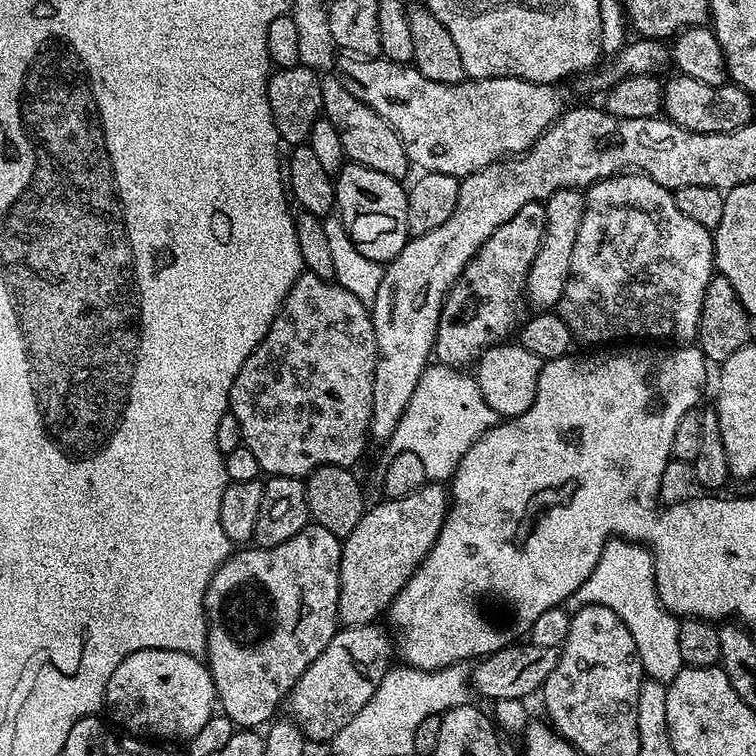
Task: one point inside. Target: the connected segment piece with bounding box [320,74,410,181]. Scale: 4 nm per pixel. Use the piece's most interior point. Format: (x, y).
(367, 139)

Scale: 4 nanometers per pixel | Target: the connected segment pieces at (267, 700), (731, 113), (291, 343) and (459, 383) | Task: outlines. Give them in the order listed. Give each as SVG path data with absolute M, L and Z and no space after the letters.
M312 522L307 528L303 528L294 538L279 544L277 548L261 548L259 546L248 546L243 550L233 551L228 560L214 574L210 586L204 595L204 613L208 619L208 646L206 649L206 663L212 672L214 686L216 687L216 698L218 708L223 715L232 719L233 725L240 730L256 730L267 725L277 715L276 712L292 695L292 688L306 674L310 662L330 646L330 638L338 630L338 590L340 589L340 545L341 537L330 534L320 524Z
M673 75L673 80L669 84L663 85L664 107L667 119L675 122L691 132L733 132L742 126L753 123L752 104L753 97L748 95L744 88L738 88L731 82L726 82L722 86L706 86L706 82L694 82L694 78L689 76Z
M307 270L301 272L299 278L294 282L290 294L284 299L280 313L274 318L268 333L264 335L264 341L252 351L250 358L246 358L242 370L238 370L238 378L234 378L234 386L230 386L228 395L228 407L234 414L234 418L238 418L240 423L240 439L243 447L250 449L254 453L254 458L258 458L261 473L268 476L307 478L316 468L327 464L337 464L343 468L356 466L360 455L364 452L364 447L370 444L368 427L372 421L374 374L376 373L377 359L376 331L369 305L365 301L359 300L355 294L346 290L341 284L318 278L318 274Z
M429 363L422 378L418 378L410 406L406 406L394 434L386 442L393 453L415 454L426 469L428 482L451 481L466 452L498 423L496 412L486 398L482 398L482 390L475 379L464 375L468 374L446 364Z

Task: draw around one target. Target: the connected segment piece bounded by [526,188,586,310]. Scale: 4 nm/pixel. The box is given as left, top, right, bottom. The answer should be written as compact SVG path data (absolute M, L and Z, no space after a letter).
M563 188L549 196L544 209L546 210L546 230L544 241L528 275L526 300L536 310L552 310L559 305L564 297L566 282L572 273L574 244L578 242L578 228L582 226L582 218L586 207L586 196L583 191L574 188Z

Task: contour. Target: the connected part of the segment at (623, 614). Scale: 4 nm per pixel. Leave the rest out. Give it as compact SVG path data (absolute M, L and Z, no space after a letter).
M613 538L602 550L598 566L582 589L584 604L601 604L618 614L636 643L644 675L667 685L685 667L678 632L681 621L665 609L656 589L656 564L651 551L643 544Z

